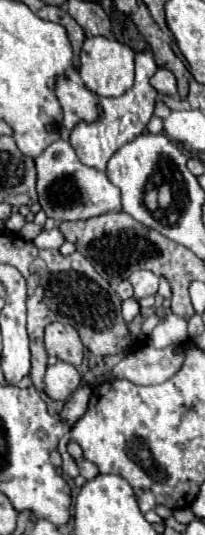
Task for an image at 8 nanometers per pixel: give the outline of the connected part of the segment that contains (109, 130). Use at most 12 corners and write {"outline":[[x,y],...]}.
{"outline":[[136,54],[136,82],[100,98],[102,120],[80,122],[70,144],[82,164],[106,170],[154,114],[156,62]]}

